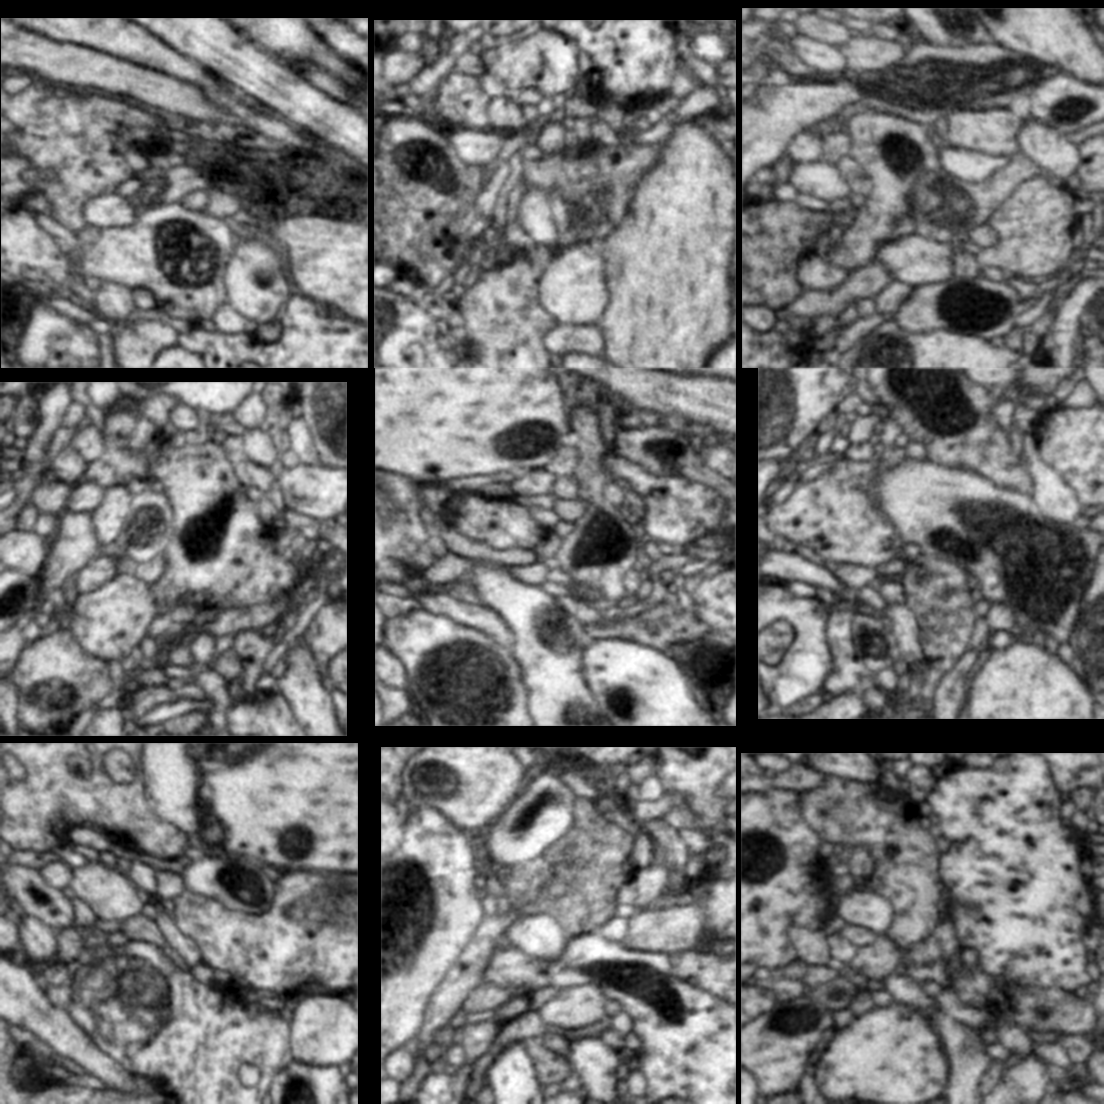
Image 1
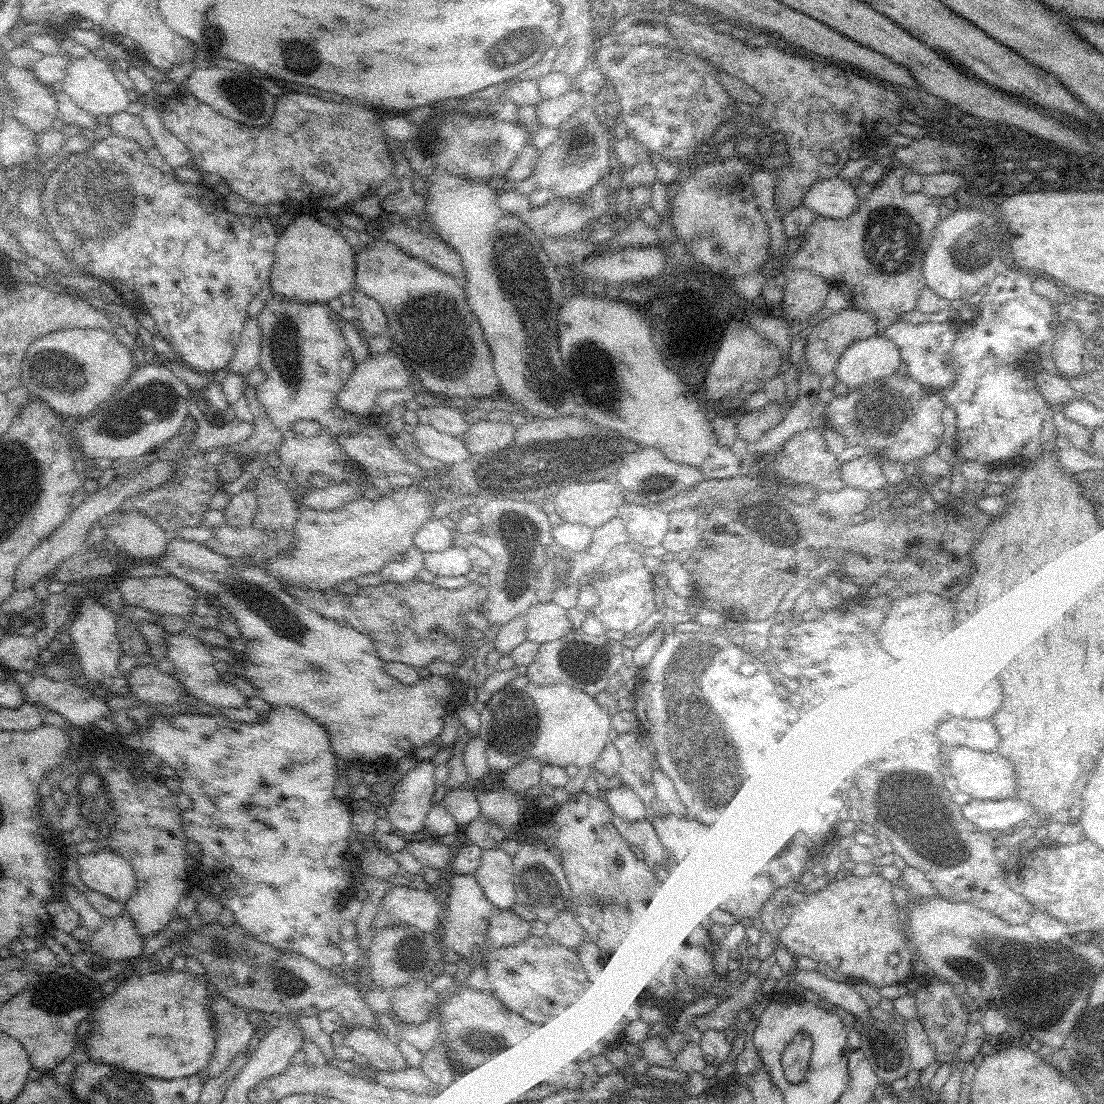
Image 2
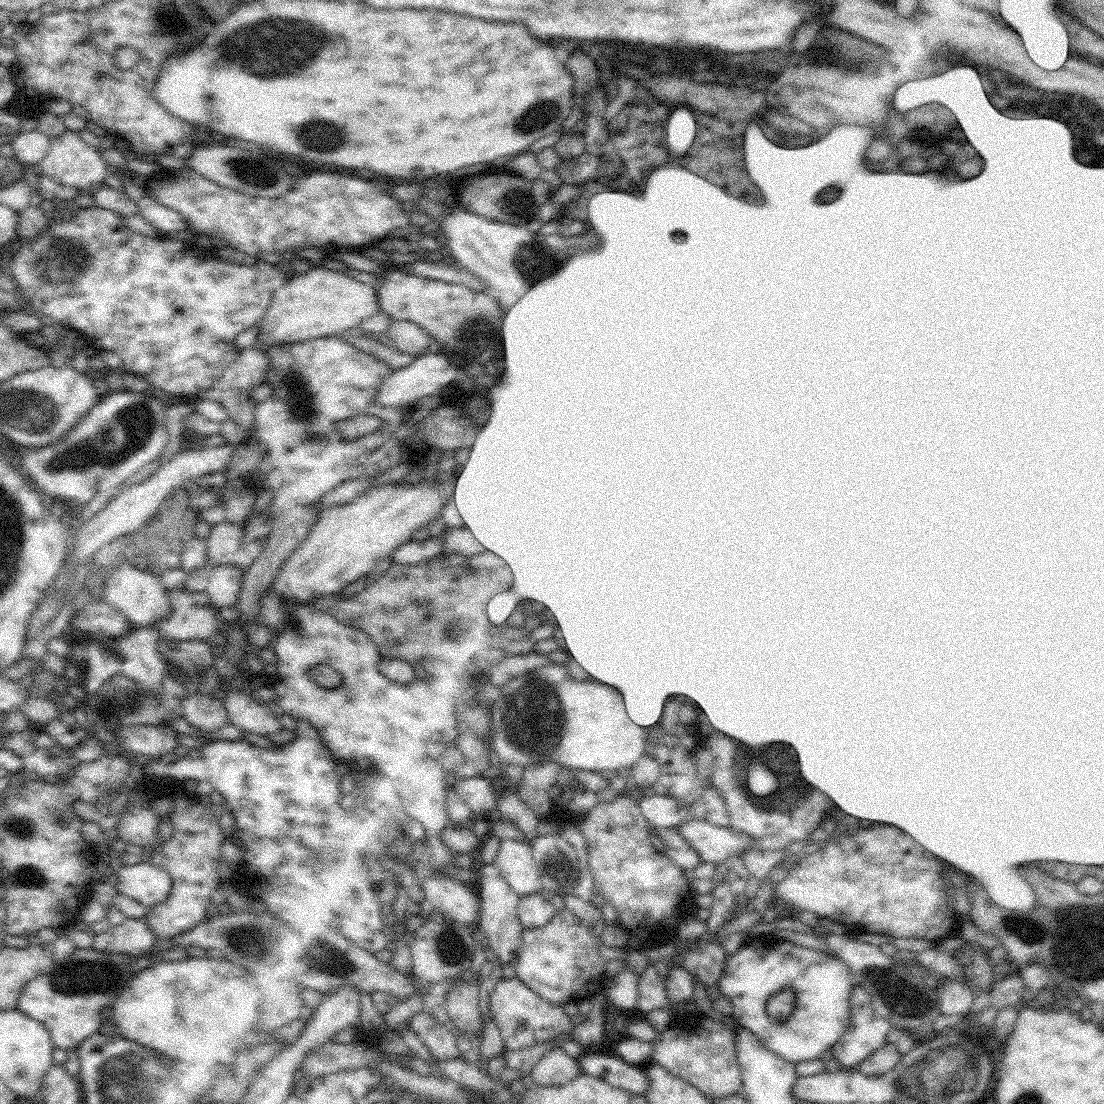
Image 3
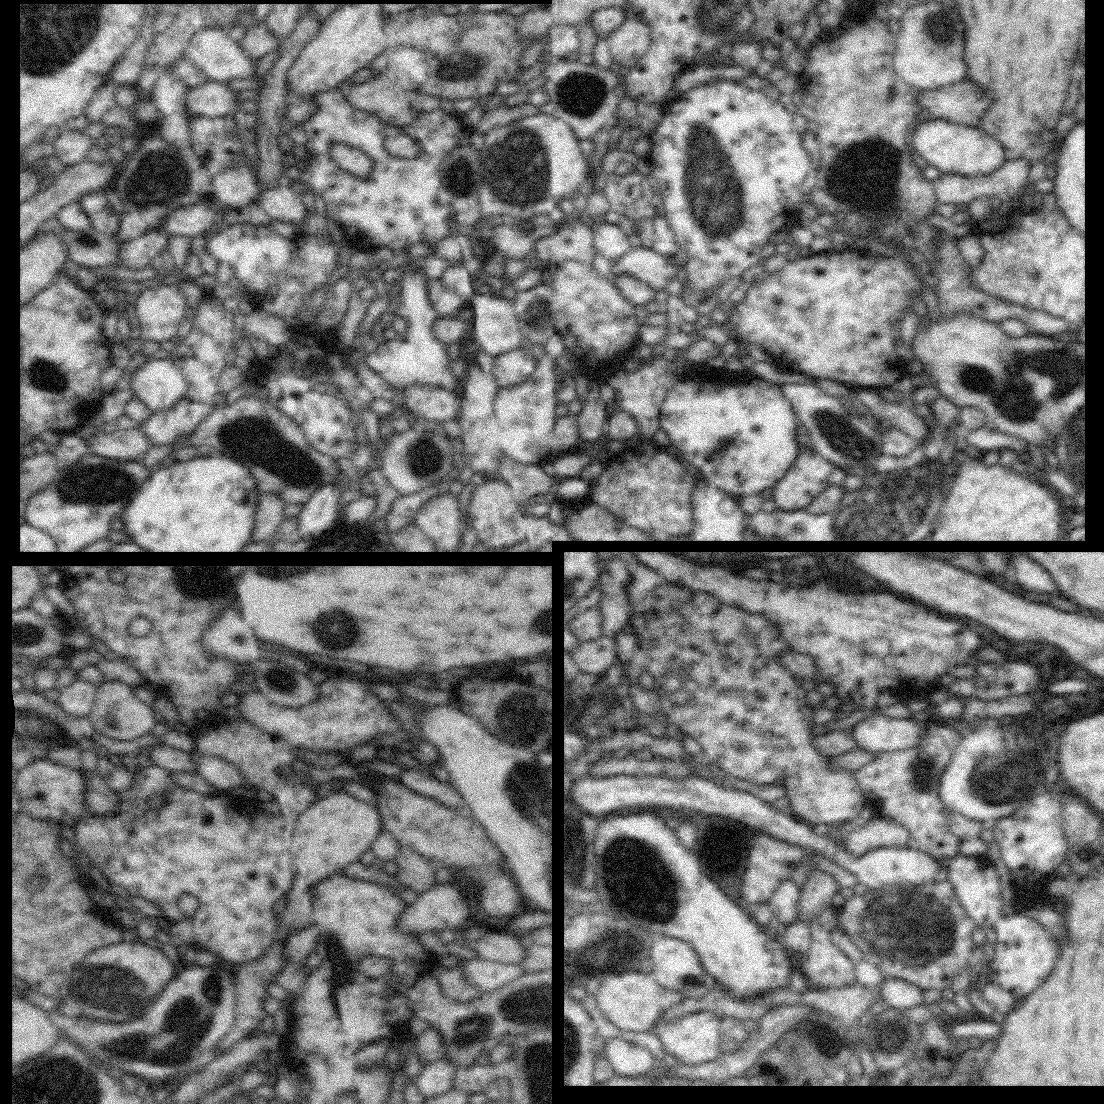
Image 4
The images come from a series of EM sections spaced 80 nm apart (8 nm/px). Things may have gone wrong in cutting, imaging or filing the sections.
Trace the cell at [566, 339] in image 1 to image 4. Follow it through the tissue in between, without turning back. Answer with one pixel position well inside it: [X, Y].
[963, 104]

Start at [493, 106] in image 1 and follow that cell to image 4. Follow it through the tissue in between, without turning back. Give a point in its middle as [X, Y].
[895, 993]

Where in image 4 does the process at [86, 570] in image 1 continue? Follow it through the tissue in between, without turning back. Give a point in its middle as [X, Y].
[513, 368]

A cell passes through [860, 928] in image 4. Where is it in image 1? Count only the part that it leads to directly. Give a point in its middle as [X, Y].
[542, 58]

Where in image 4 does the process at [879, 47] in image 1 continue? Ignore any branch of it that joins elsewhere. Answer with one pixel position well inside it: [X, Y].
[538, 958]

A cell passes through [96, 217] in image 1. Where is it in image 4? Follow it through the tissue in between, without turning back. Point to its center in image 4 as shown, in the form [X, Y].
[878, 735]

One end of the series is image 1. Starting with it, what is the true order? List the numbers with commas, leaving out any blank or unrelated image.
1, 2, 3, 4

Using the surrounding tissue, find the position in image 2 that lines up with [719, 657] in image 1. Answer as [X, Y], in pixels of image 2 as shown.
[694, 306]

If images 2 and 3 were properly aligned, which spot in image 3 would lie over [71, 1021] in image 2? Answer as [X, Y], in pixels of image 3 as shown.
[88, 1004]

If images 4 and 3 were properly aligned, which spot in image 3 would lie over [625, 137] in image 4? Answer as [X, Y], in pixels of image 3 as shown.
[677, 712]

